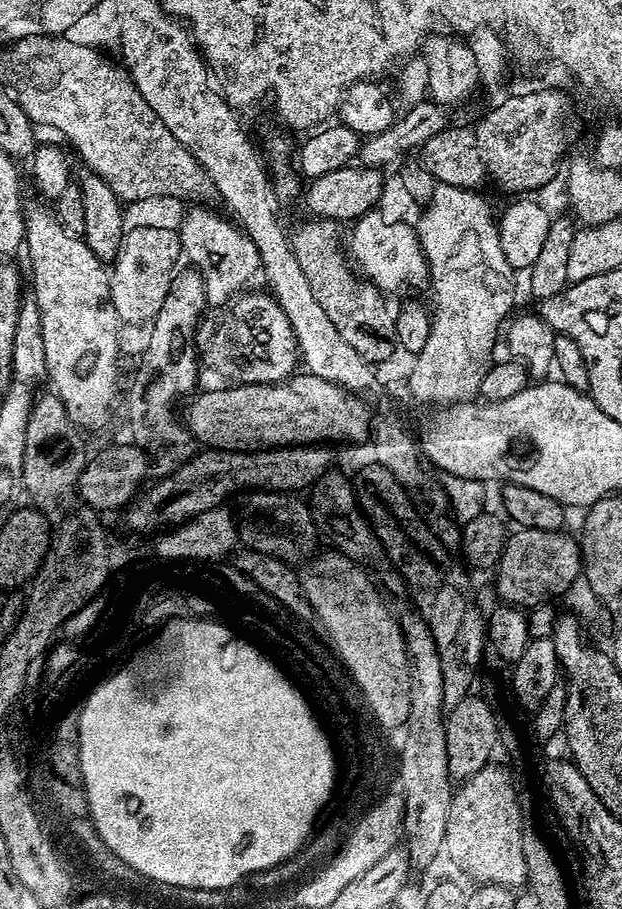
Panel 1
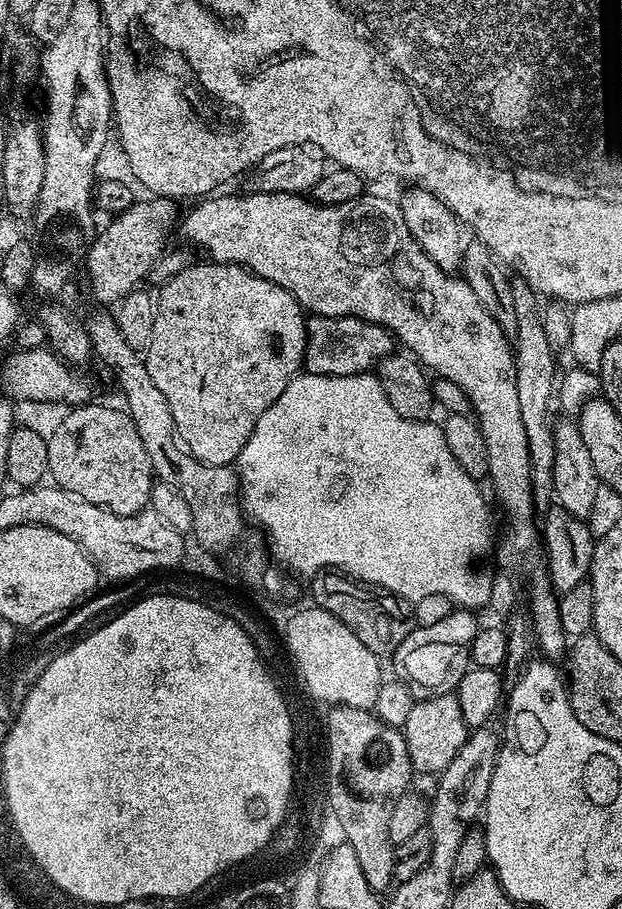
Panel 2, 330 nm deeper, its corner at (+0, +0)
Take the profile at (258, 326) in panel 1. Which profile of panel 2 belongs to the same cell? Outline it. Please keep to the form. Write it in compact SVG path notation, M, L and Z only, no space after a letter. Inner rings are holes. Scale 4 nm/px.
M189 263L188 268L182 270L182 274L174 274L174 278L170 278L170 282L166 282L159 289L160 296L158 292L155 297L154 334L148 343L144 364L150 370L150 378L154 378L154 386L158 386L158 390L162 390L162 395L166 397L166 402L170 402L170 414L176 423L177 437L188 453L210 466L228 466L236 461L242 446L246 446L246 438L250 438L258 418L266 414L266 410L275 402L278 394L282 394L282 390L286 390L286 386L301 371L304 363L304 346L307 344L306 312L282 286L259 277L242 265L203 263Z

